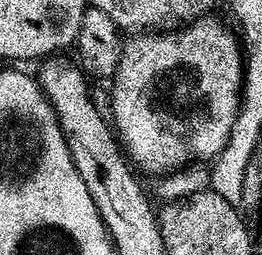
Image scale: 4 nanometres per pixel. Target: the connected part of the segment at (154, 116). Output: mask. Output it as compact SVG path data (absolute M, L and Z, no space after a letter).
M216 18L195 19L193 23L181 26L171 33L136 33L123 40L120 64L116 74L110 80L110 86L112 86L112 115L110 114L110 117L127 158L141 172L143 172L142 170L154 171L160 175L186 168L197 161L211 161L218 153L222 153L222 149L230 137L230 129L234 129L234 121L238 117L240 108L240 91L244 88L244 48L240 45L237 32L229 24L228 28L222 20Z

